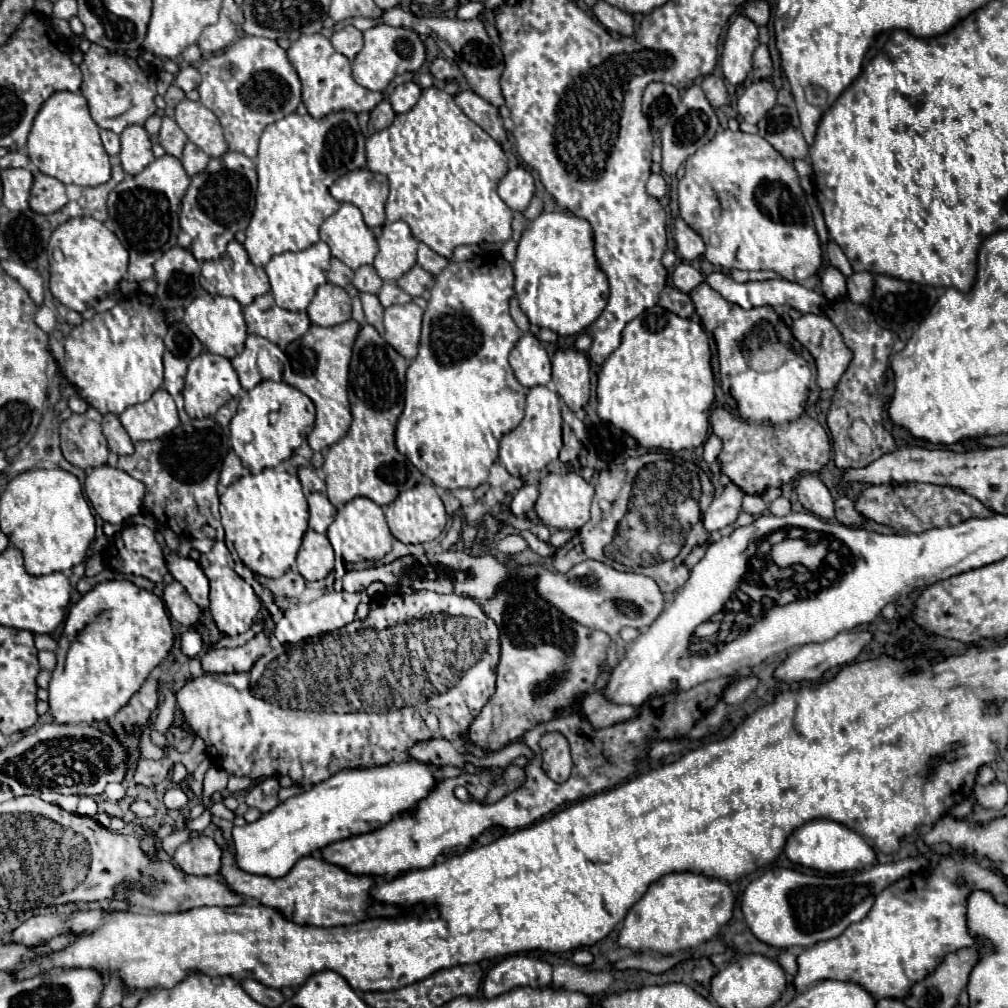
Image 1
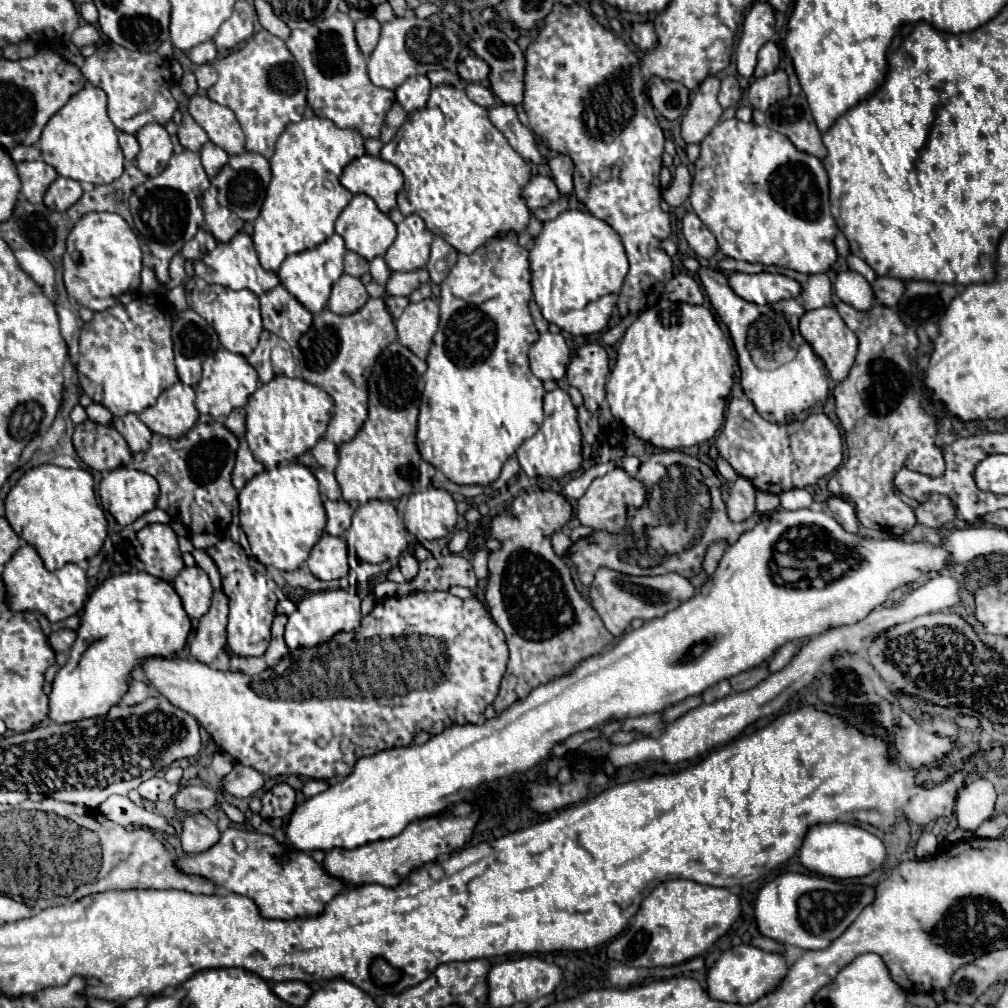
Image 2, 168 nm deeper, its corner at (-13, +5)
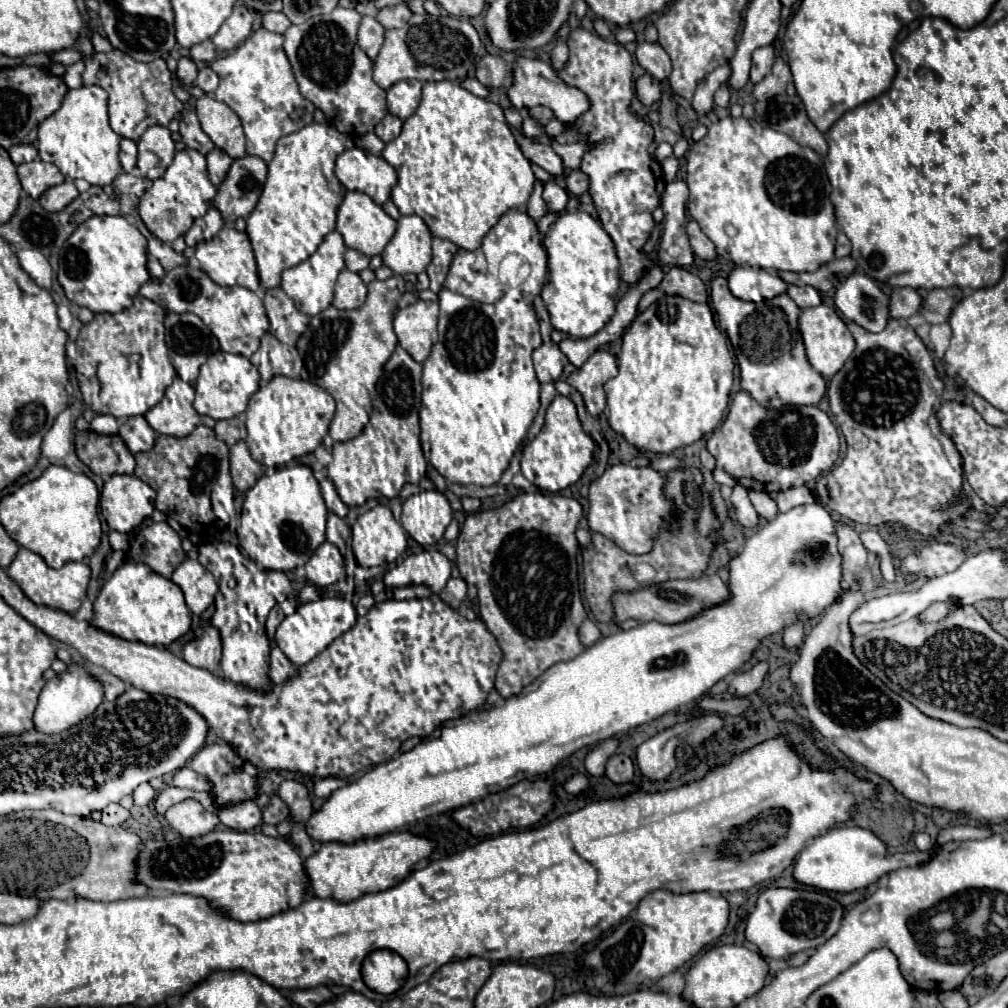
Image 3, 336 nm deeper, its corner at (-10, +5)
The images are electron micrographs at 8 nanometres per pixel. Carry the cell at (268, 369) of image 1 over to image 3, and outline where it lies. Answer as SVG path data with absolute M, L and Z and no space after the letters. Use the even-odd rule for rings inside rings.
M266 332L260 340L260 348L250 356L250 362L258 368L260 384L268 384L272 376L284 375L298 378L304 369L304 362L297 347L289 348Z

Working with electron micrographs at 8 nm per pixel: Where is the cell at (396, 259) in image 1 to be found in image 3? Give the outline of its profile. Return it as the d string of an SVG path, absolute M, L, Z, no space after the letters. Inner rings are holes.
M402 216L396 234L382 252L384 266L394 274L420 274L432 258L432 234L420 216Z

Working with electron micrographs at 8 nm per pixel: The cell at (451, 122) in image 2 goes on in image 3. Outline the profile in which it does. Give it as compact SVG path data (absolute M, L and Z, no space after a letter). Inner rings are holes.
M448 80L424 84L418 110L404 120L400 136L386 144L382 156L398 172L392 200L396 194L396 208L400 214L420 216L434 236L446 238L464 250L480 248L482 238L508 210L522 210L536 182L532 164L522 156L514 134L504 120L502 108Z

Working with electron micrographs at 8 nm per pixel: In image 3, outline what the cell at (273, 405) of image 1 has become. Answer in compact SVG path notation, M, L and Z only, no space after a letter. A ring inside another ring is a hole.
M274 376L266 386L258 388L258 392L250 398L248 410L246 410L246 444L252 454L252 458L264 466L284 466L294 458L300 458L304 454L310 454L316 450L316 446L322 442L322 438L328 432L328 424L334 416L334 398L320 386L304 380L294 380L286 376Z

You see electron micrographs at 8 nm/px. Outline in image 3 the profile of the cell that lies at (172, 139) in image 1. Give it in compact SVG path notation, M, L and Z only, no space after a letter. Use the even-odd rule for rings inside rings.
M184 112L182 114L182 120L180 120L180 136L182 136L182 142L188 148L198 150L200 154L206 154L206 152L210 152L214 148L214 144L210 142L210 138L200 128L200 122L198 122L198 118L196 118L194 112Z

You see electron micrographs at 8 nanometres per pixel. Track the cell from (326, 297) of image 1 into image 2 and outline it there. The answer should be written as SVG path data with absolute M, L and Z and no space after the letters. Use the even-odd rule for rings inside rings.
M343 274L335 284L329 298L329 310L335 314L353 314L357 312L365 302L369 300L369 294L363 286L363 282L355 276Z

